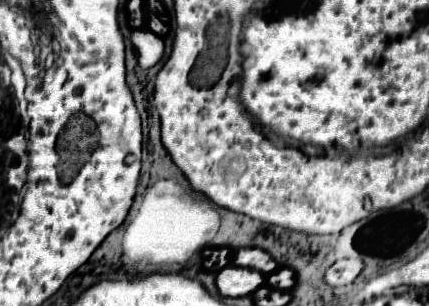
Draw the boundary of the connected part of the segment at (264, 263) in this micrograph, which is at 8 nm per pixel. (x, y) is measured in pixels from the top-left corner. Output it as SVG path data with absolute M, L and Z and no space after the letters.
M241 248L237 252L235 258L235 266L243 266L243 268L253 268L259 270L263 274L271 274L277 270L277 262L271 258L269 252L261 250L261 248Z

